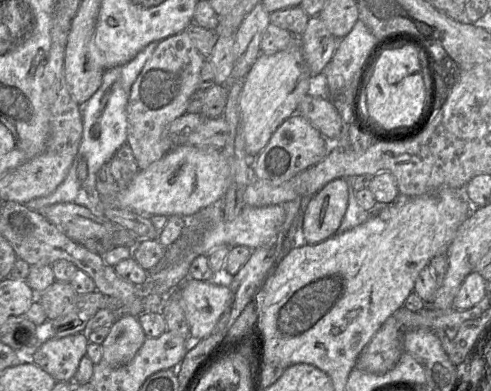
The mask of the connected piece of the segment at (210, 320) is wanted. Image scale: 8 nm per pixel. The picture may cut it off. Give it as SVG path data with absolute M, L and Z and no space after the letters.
M188 277L180 285L180 292L192 341L207 337L232 302L230 288L221 282Z

